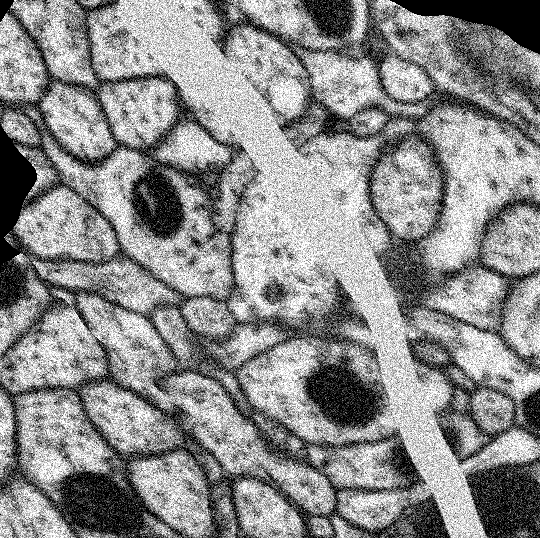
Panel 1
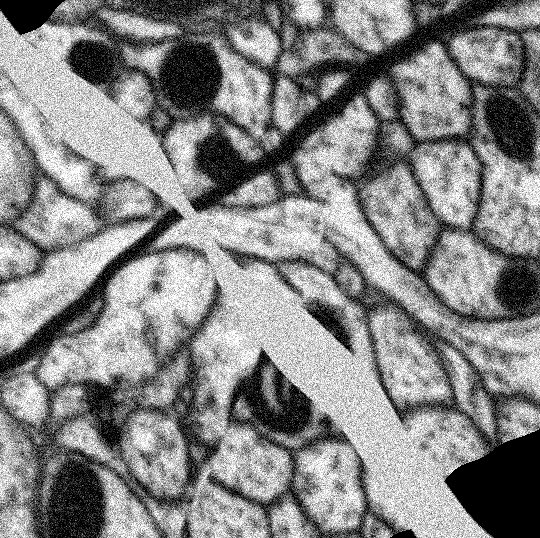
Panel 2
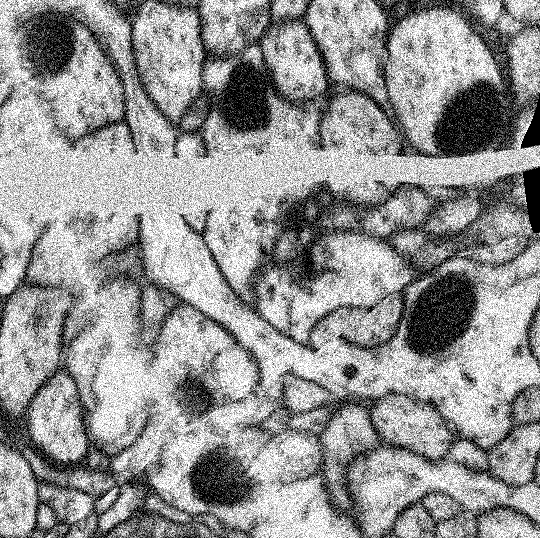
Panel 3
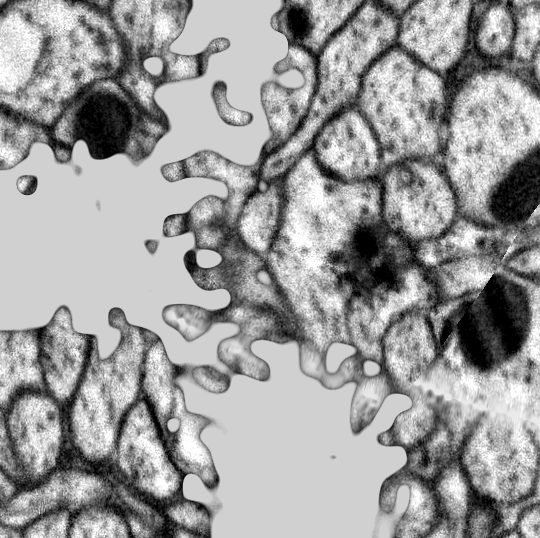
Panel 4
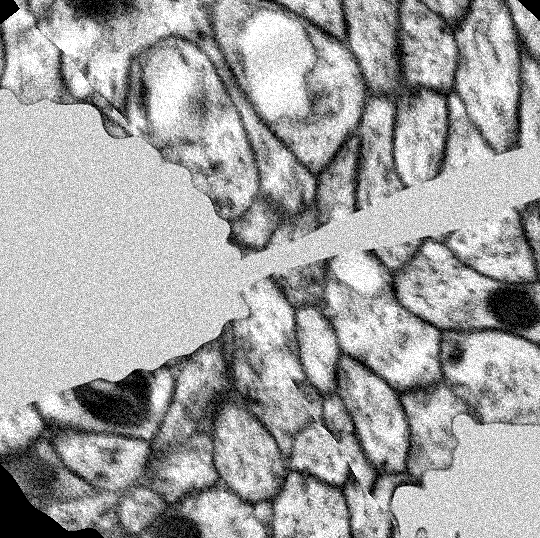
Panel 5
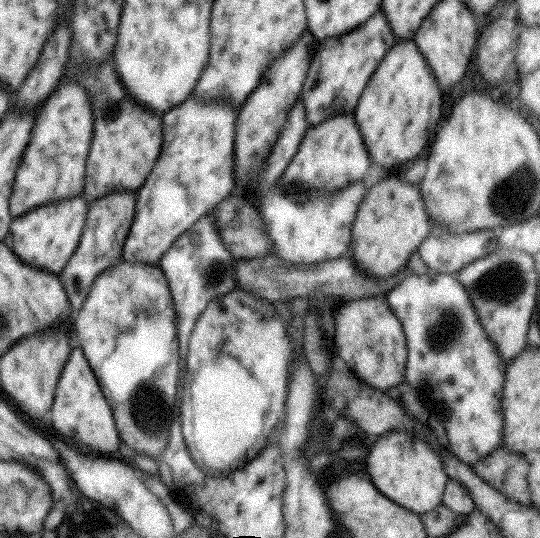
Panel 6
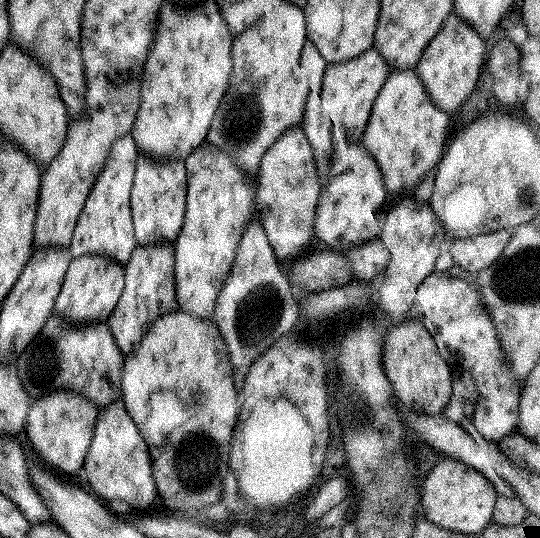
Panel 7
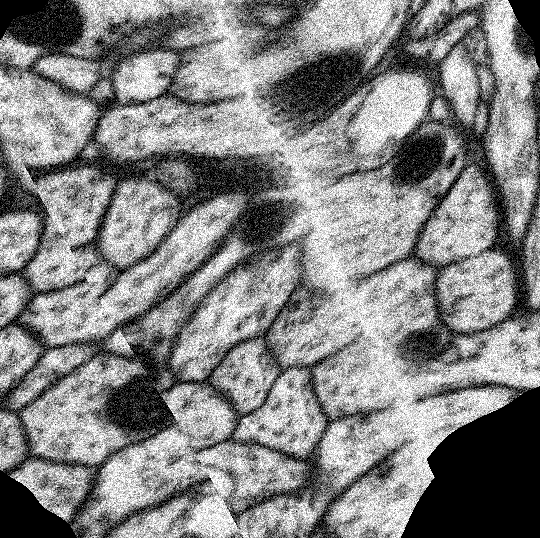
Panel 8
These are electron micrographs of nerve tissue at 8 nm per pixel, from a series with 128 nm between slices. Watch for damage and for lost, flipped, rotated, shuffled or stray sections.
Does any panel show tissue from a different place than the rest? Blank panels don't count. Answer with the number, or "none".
none

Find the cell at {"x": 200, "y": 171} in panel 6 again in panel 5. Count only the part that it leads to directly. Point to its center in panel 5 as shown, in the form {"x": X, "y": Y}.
{"x": 376, "y": 331}

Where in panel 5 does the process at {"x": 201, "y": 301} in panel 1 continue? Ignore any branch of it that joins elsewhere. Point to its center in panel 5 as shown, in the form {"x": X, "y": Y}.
{"x": 318, "y": 348}

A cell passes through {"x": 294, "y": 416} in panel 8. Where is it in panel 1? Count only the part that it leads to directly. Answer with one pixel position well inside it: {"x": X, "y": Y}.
{"x": 60, "y": 454}

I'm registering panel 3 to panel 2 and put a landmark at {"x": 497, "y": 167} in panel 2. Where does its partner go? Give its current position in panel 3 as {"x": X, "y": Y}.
{"x": 21, "y": 224}

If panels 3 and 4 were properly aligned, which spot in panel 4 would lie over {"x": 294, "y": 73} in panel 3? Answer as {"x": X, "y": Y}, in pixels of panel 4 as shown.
{"x": 348, "y": 136}

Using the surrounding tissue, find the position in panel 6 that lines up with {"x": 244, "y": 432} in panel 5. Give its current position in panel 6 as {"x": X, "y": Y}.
{"x": 375, "y": 216}

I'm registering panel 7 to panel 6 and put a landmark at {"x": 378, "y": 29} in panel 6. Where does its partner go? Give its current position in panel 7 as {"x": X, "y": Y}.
{"x": 378, "y": 43}

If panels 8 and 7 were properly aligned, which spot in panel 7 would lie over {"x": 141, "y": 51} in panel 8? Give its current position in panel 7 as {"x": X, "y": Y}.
{"x": 459, "y": 322}

